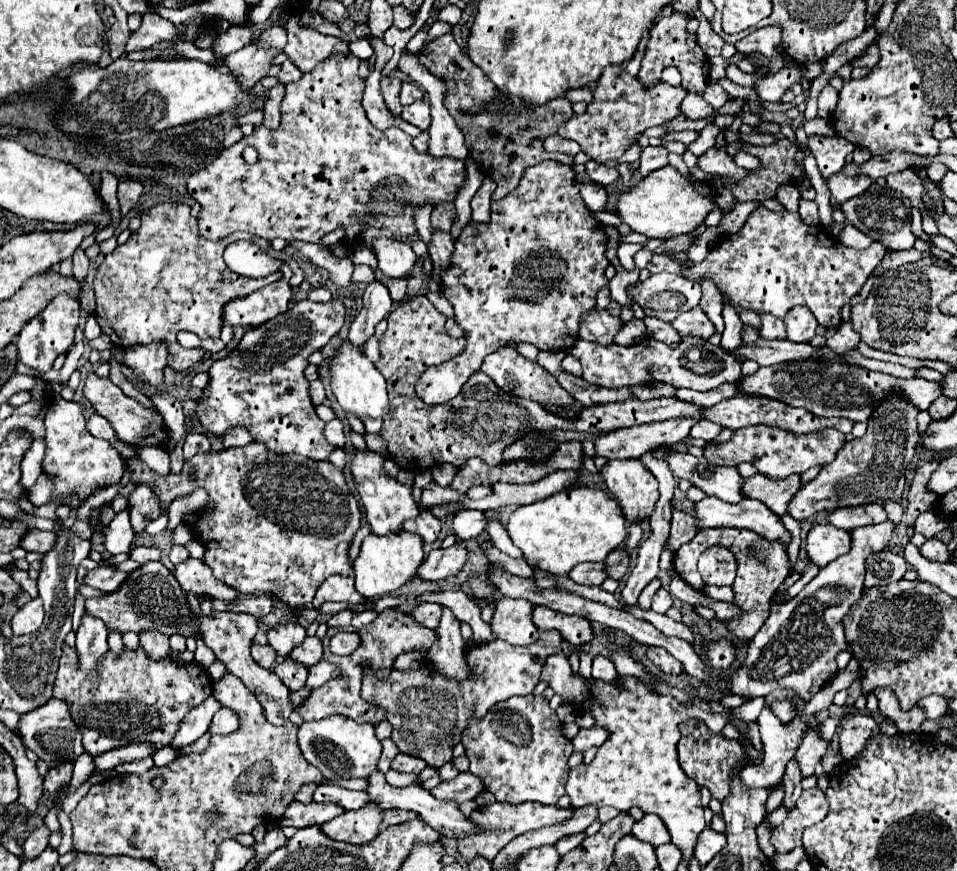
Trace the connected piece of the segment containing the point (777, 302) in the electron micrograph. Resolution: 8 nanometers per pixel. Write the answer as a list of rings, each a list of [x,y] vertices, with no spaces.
[[[757,207],[743,229],[735,235],[729,235],[721,239],[721,243],[709,251],[705,261],[701,263],[691,263],[691,269],[683,273],[683,277],[691,281],[699,281],[701,277],[709,277],[717,283],[719,291],[725,293],[731,299],[731,305],[735,311],[739,309],[751,309],[757,313],[771,313],[779,319],[787,315],[797,305],[803,305],[813,311],[817,317],[819,325],[825,327],[835,327],[841,321],[839,309],[855,295],[861,291],[863,283],[874,272],[881,263],[887,249],[879,242],[873,242],[865,250],[857,251],[851,247],[841,245],[833,235],[829,235],[823,225],[805,225],[801,221],[799,213],[789,213],[789,211],[771,211],[767,207]]]

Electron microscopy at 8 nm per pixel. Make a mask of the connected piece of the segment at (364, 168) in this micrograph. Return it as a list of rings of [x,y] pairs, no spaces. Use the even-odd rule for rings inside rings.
[[[353,53],[335,55],[317,65],[311,73],[305,73],[301,81],[289,83],[281,101],[281,127],[277,131],[269,131],[263,125],[255,127],[249,137],[223,149],[213,163],[189,177],[187,191],[201,205],[197,221],[199,233],[205,239],[217,241],[235,231],[247,231],[267,241],[281,237],[285,241],[301,239],[319,243],[325,233],[343,227],[343,243],[351,247],[363,231],[389,227],[397,239],[405,241],[419,237],[415,213],[423,203],[439,205],[455,201],[457,189],[465,183],[465,161],[453,161],[453,157],[435,159],[429,153],[419,153],[411,137],[397,127],[385,131],[375,129],[361,107],[365,79],[357,73],[359,61],[361,59]],[[245,145],[257,149],[259,161],[255,165],[243,161],[241,149]]]

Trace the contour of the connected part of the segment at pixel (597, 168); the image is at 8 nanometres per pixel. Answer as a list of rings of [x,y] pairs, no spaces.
[[[589,161],[587,165],[587,173],[591,175],[593,181],[597,181],[599,185],[607,187],[607,185],[613,185],[621,175],[617,171],[617,167],[607,167],[607,165],[597,165],[597,161]]]

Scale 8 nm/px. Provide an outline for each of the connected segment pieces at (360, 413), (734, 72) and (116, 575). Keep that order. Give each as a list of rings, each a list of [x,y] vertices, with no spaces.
[[[343,343],[333,365],[331,365],[331,387],[339,401],[339,405],[353,413],[357,419],[361,417],[373,417],[373,419],[385,419],[389,415],[389,397],[387,397],[387,381],[377,371],[377,367],[351,343]]]
[[[730,64],[726,68],[726,77],[741,86],[753,87],[760,78],[764,77],[764,75],[743,73],[735,64]]]
[[[99,565],[97,569],[93,569],[85,575],[85,585],[107,593],[107,591],[115,591],[125,581],[125,577],[127,577],[127,573],[123,573],[123,571],[115,571],[111,567]]]

